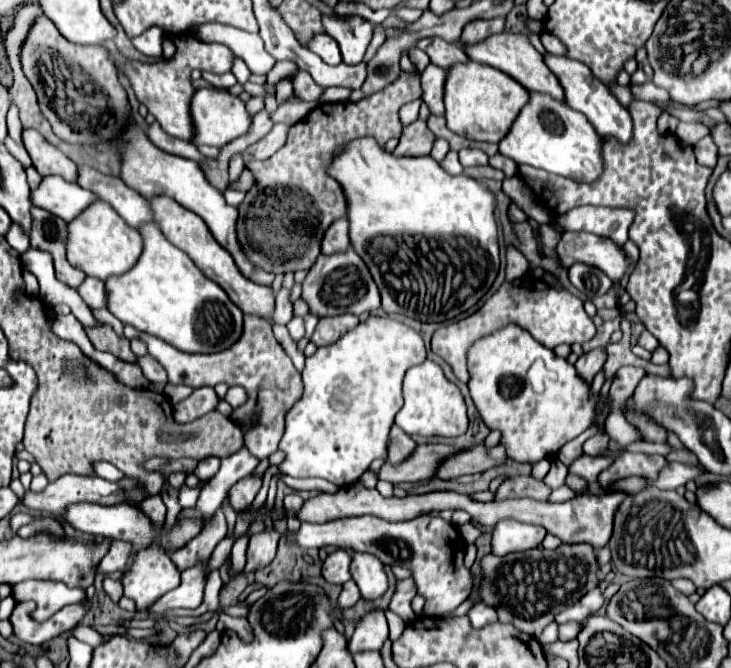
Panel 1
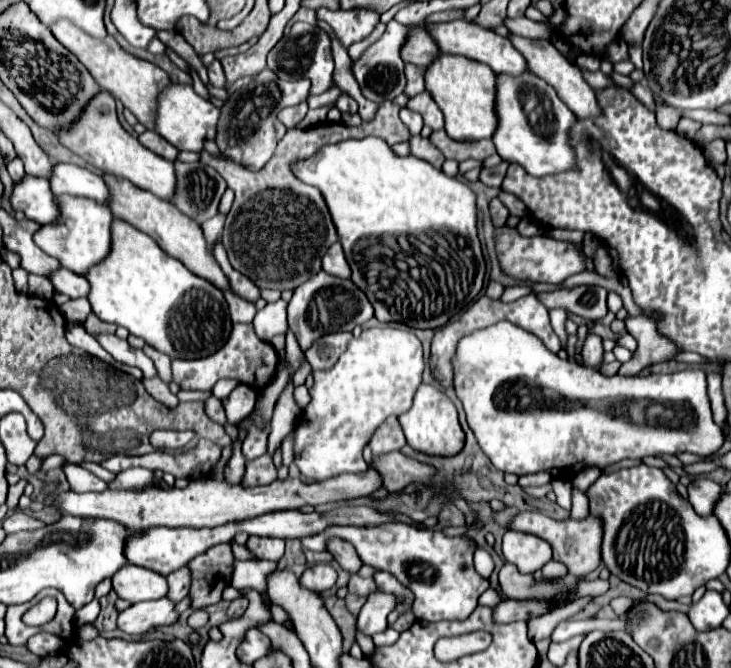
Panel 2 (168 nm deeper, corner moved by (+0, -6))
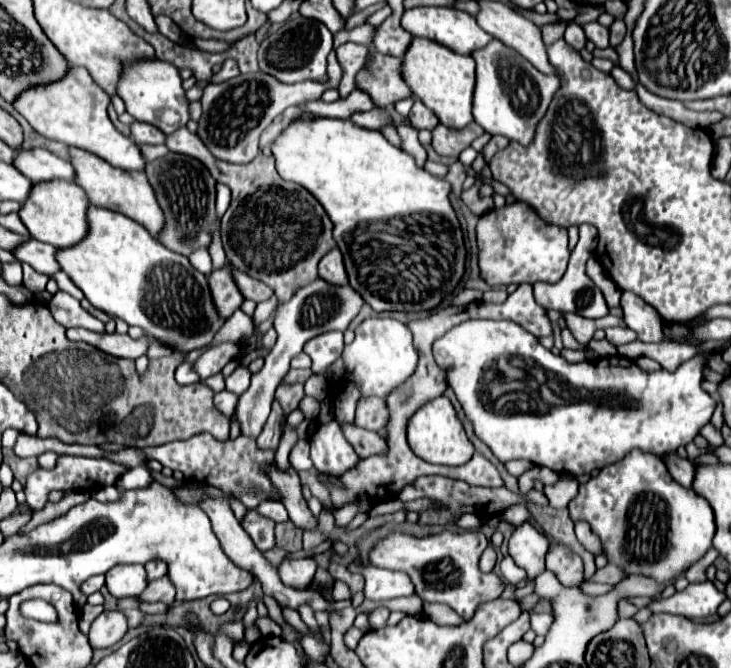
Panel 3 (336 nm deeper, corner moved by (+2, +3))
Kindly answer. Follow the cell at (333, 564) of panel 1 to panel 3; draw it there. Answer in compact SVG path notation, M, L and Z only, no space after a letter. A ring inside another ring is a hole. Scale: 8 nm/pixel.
M313 558L283 560L277 568L279 568L279 578L283 584L287 584L291 588L305 588L313 582L317 562Z

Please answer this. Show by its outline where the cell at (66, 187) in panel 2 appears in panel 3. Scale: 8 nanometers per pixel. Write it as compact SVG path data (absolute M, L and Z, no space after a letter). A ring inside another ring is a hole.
M31 148L17 154L13 166L31 182L45 182L53 178L73 180L73 168L69 160L63 160L43 148Z

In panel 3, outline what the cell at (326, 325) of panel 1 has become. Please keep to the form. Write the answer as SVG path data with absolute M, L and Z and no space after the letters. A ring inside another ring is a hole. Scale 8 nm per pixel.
M327 332L305 344L305 352L313 360L313 374L323 374L343 352L343 332Z

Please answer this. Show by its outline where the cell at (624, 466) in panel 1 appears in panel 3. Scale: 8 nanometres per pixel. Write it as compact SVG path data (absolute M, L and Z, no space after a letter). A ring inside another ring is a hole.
M631 450L623 460L601 468L587 484L581 484L579 494L569 502L569 514L573 522L585 520L591 526L591 530L601 538L609 562L627 568L629 574L643 574L657 582L683 576L683 572L711 548L715 534L713 510L707 500L671 480L659 456L641 450Z

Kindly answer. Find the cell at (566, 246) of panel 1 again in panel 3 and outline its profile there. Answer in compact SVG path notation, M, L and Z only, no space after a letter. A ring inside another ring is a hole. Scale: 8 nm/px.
M513 202L513 204L505 204L503 208L493 208L489 210L487 214L483 214L475 226L475 232L477 232L477 246L479 246L479 272L481 272L481 278L489 284L489 286L509 286L509 284L535 284L539 280L543 282L557 282L563 278L565 270L567 270L567 262L569 262L569 248L567 248L567 230L563 226L555 226L555 224L549 224L545 220L541 220L537 216L537 212L525 204L525 202Z

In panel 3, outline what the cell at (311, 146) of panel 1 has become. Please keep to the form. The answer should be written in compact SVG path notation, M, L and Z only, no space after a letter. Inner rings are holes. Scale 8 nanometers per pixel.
M179 128L167 136L165 146L171 152L197 158L217 182L229 186L233 198L221 218L221 240L227 260L235 268L273 288L279 304L291 300L299 288L317 278L319 260L335 248L331 236L333 224L323 206L303 186L285 182L277 174L273 156L259 154L247 164L223 162L211 156L199 136L187 128Z

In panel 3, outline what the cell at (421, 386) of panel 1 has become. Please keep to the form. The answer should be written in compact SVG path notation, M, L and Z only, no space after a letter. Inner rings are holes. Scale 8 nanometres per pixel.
M439 396L435 400L427 402L427 406L419 408L419 412L409 420L407 442L409 442L409 448L413 450L415 456L419 456L419 458L423 458L425 462L431 462L431 464L463 466L475 454L475 446L467 438L465 428L461 424L453 404L445 396Z

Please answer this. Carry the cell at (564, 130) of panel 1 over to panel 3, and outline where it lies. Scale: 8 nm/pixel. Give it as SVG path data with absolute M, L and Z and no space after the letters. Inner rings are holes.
M499 40L471 52L475 60L475 92L473 118L489 134L503 134L519 144L529 144L535 134L535 124L545 116L553 92L559 90L559 78L539 72L519 52L507 48Z

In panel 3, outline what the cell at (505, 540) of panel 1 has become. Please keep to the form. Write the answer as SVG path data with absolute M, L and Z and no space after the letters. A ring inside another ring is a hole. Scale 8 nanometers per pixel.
M523 524L513 530L509 540L509 556L513 562L527 572L531 580L535 580L545 570L545 556L551 542L545 534L541 534L535 526Z

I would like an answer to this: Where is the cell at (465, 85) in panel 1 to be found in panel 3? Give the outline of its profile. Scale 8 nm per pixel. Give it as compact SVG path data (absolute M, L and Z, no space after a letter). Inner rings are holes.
M413 38L403 62L401 78L409 86L411 94L419 98L447 128L463 128L473 122L471 96L475 88L475 62L467 54L457 54L451 48L427 38Z

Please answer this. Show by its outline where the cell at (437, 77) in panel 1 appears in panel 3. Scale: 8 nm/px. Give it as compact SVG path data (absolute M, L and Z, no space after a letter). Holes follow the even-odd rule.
M415 100L415 104L413 104L413 108L411 108L407 118L409 118L411 126L417 128L417 130L423 130L423 128L425 130L433 130L439 124L437 116L433 116L433 112L423 108L423 104L419 104L419 100Z

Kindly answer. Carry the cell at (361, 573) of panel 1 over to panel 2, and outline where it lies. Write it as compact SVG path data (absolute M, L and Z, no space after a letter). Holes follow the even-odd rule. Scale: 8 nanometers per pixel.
M329 541L327 549L329 549L329 553L333 553L335 561L337 561L345 571L349 571L351 575L359 573L359 569L363 567L361 557L359 557L357 551L353 549L353 545L349 545L347 541Z

